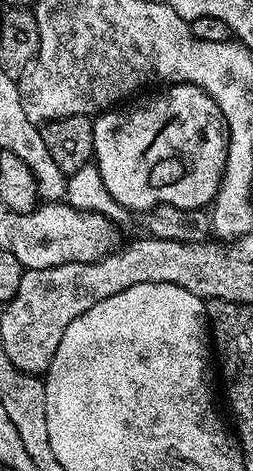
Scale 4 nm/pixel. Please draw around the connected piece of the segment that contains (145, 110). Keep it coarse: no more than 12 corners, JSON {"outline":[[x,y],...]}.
{"outline":[[176,83],[94,116],[93,162],[128,212],[214,203],[229,138]]}

